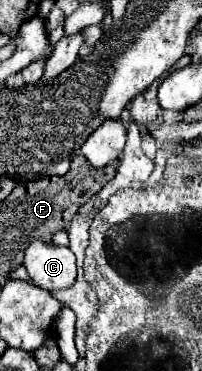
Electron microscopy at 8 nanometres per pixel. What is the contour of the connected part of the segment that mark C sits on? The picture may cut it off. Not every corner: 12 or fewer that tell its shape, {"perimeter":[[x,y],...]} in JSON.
{"perimeter":[[36,239],[24,267],[34,285],[54,291],[74,283],[68,247]]}

